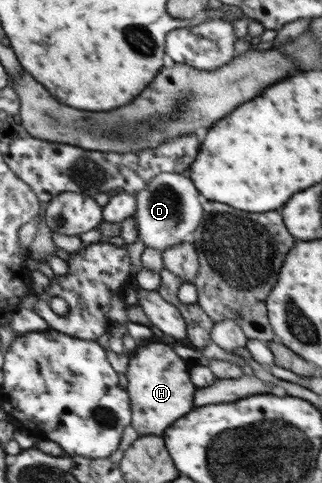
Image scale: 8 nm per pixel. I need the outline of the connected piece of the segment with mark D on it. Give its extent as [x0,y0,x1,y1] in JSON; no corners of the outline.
[133,173,205,252]

